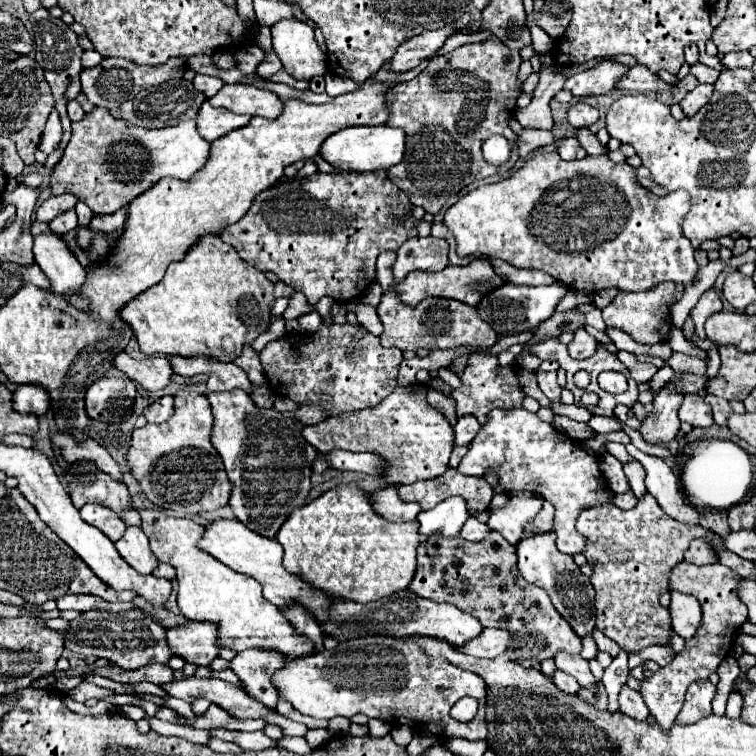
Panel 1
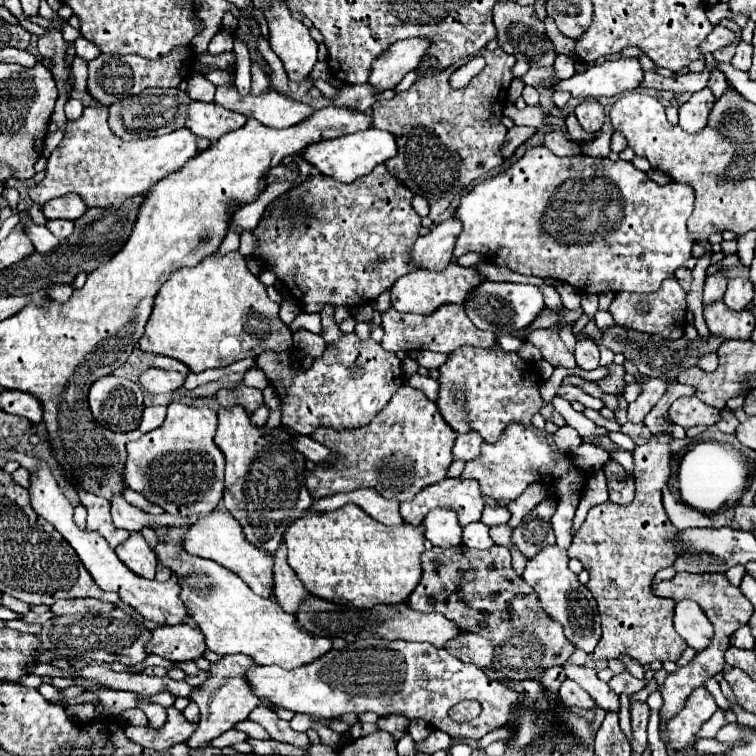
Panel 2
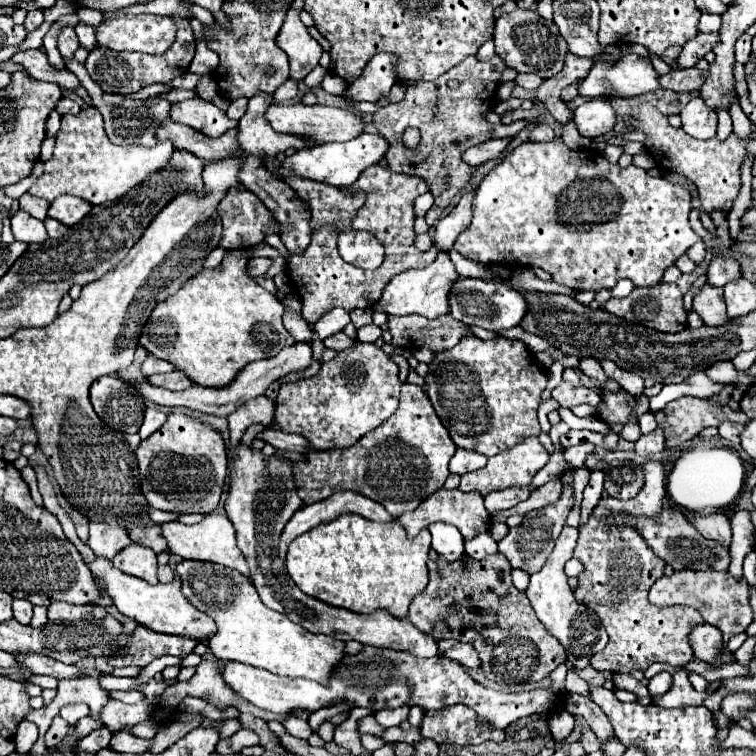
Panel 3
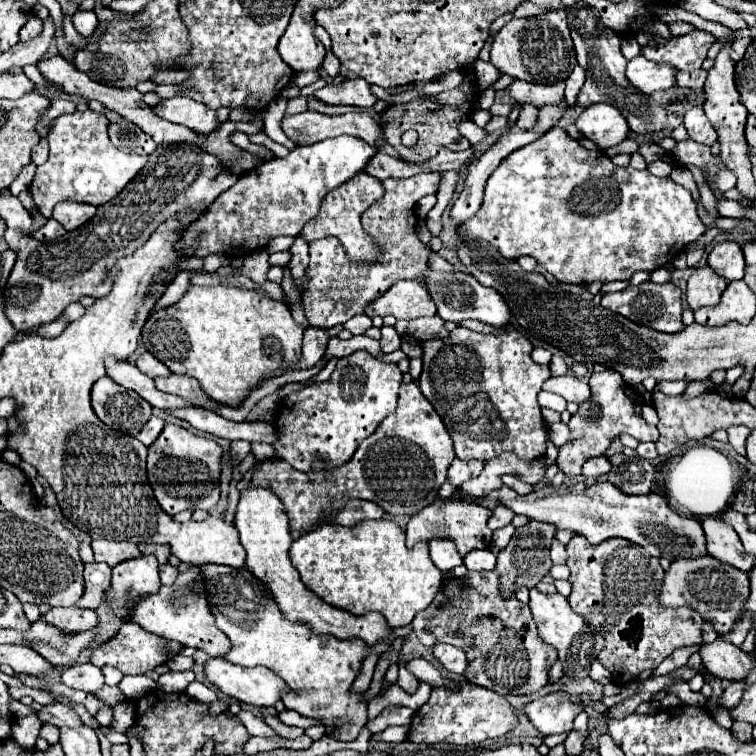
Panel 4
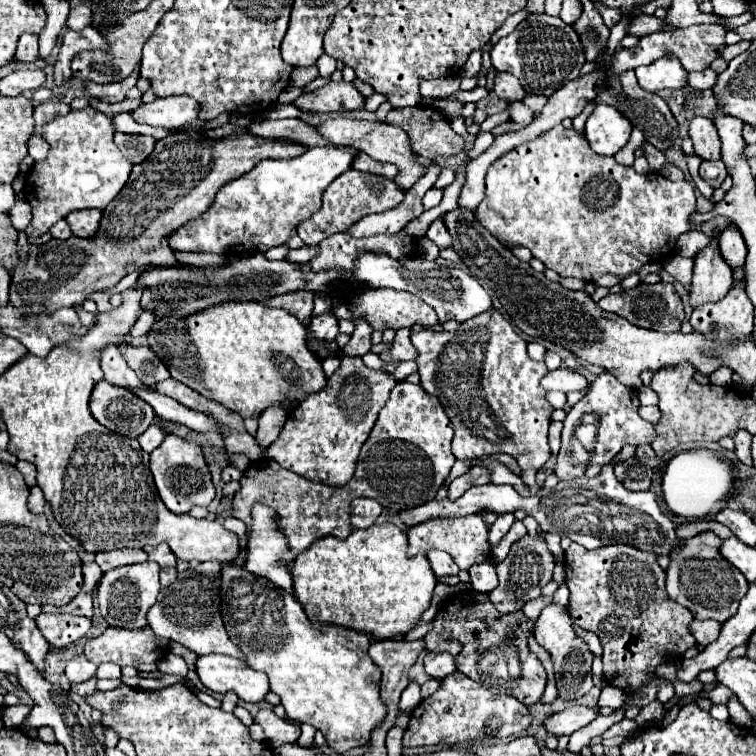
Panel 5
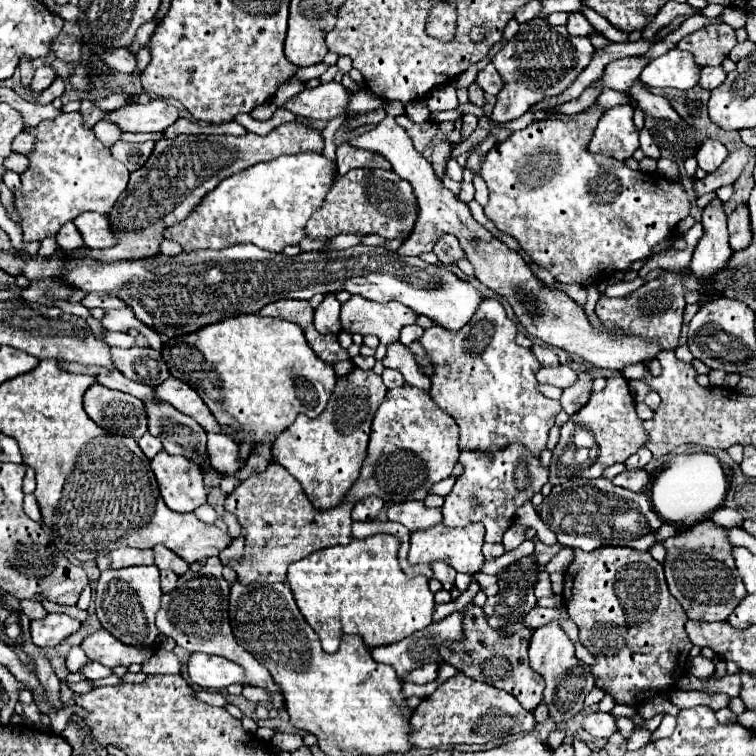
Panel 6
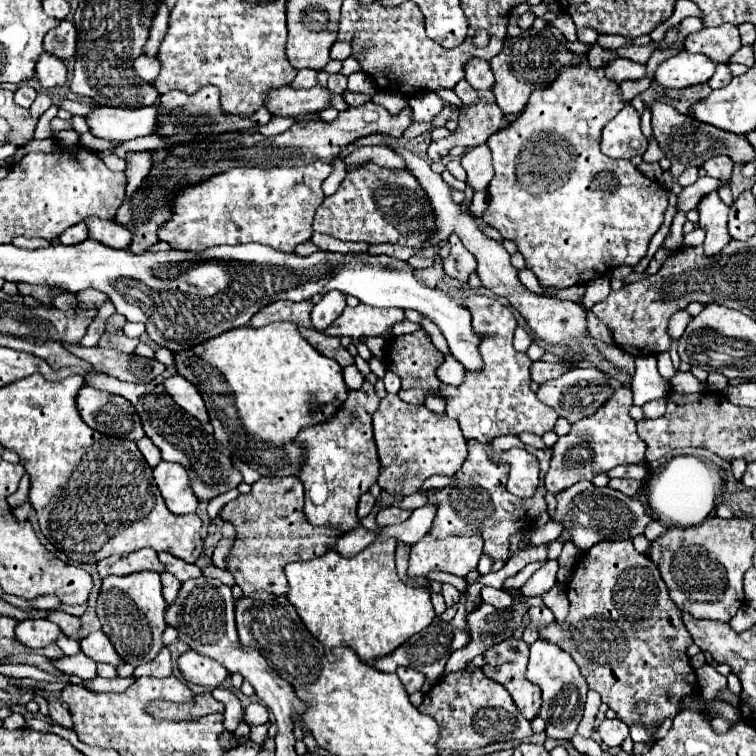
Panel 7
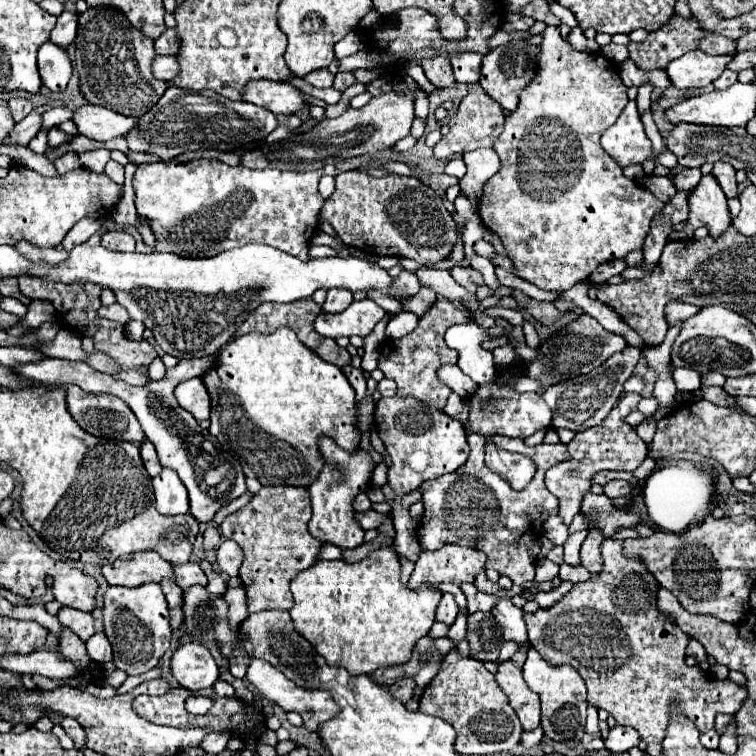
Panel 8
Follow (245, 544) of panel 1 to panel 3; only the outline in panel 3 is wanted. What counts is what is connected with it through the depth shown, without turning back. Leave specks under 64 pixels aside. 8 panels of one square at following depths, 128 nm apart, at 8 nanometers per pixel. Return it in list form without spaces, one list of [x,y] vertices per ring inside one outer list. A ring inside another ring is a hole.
[[[206,514],[200,524],[186,526],[182,522],[170,522],[170,524],[160,524],[162,536],[168,540],[168,548],[172,554],[178,554],[184,560],[204,560],[204,562],[216,562],[228,568],[238,570],[244,576],[250,576],[248,564],[240,548],[236,546],[236,530],[232,522],[226,516],[220,514]]]

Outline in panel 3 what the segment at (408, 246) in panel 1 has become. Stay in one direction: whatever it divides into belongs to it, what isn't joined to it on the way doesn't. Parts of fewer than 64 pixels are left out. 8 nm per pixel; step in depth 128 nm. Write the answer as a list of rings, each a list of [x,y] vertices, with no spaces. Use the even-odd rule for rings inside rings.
[[[474,190],[464,194],[458,202],[458,206],[444,216],[438,224],[436,224],[436,234],[434,234],[434,246],[440,250],[450,250],[454,246],[454,240],[460,232],[466,230],[466,226],[472,220],[472,200],[474,200]]]

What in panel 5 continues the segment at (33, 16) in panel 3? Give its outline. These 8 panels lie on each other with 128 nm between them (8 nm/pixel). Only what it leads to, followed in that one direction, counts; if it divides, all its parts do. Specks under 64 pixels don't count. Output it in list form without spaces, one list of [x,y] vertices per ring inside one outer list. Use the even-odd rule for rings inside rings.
[[[24,34],[18,42],[16,50],[18,62],[36,62],[38,60],[38,38],[32,34]]]

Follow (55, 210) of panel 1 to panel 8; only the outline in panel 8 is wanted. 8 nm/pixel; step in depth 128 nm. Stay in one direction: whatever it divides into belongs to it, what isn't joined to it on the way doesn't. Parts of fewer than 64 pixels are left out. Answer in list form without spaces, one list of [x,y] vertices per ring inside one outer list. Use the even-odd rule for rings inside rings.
[[[108,232],[102,236],[102,246],[114,252],[132,252],[134,244],[134,238],[126,232]]]

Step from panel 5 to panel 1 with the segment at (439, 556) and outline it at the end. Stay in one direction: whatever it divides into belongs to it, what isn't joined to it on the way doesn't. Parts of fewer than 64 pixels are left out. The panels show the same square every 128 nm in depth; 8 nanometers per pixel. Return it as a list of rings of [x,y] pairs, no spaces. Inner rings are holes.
[[[458,496],[448,498],[444,502],[440,502],[438,506],[434,506],[432,510],[418,514],[420,534],[424,534],[424,536],[432,536],[432,534],[458,536],[466,518],[468,518],[466,502]]]

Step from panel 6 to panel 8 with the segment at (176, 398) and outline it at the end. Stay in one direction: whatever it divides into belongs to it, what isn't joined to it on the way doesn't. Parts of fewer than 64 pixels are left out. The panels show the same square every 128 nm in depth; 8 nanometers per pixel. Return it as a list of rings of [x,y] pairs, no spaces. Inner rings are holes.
[[[190,378],[176,386],[178,404],[188,410],[196,420],[210,418],[210,396],[200,378]]]

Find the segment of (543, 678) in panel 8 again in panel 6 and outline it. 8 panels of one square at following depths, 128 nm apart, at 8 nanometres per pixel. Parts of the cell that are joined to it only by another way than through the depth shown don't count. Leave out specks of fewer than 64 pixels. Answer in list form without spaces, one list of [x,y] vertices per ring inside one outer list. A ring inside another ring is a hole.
[[[550,622],[550,624],[534,630],[532,640],[530,640],[530,666],[546,682],[544,704],[550,710],[550,718],[556,722],[556,730],[550,732],[550,736],[548,736],[548,746],[552,750],[556,750],[566,738],[564,724],[584,708],[584,696],[594,688],[594,678],[590,674],[590,666],[582,664],[574,656],[574,644],[564,634],[564,630],[558,626],[558,622]]]

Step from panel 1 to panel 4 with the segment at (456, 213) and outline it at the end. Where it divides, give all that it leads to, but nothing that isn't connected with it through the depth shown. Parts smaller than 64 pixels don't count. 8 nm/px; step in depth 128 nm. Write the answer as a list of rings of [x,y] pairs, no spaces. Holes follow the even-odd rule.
[[[560,126],[552,128],[550,132],[546,132],[542,138],[538,138],[536,142],[522,146],[520,150],[514,150],[510,156],[506,156],[506,160],[500,162],[500,166],[492,172],[492,176],[486,182],[486,192],[484,192],[484,202],[480,206],[480,210],[476,212],[476,216],[472,220],[466,222],[466,232],[472,238],[482,238],[486,242],[490,242],[492,246],[496,246],[500,250],[500,254],[508,260],[516,260],[518,256],[532,256],[538,260],[538,264],[542,264],[558,282],[570,282],[570,284],[590,284],[594,280],[600,282],[612,282],[612,280],[630,280],[630,276],[638,270],[648,270],[654,272],[656,268],[662,268],[666,264],[670,264],[684,246],[688,246],[690,242],[698,240],[708,226],[698,218],[696,214],[696,202],[690,194],[690,190],[686,190],[684,186],[676,184],[672,178],[658,178],[652,176],[648,170],[634,170],[632,166],[628,168],[620,168],[616,164],[612,164],[610,156],[606,152],[600,150],[586,150],[584,146],[580,146],[572,136],[568,136]]]

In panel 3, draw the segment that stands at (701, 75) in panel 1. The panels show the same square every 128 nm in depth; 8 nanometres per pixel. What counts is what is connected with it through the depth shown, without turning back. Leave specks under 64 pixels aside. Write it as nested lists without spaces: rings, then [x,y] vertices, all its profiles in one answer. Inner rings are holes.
[[[717,110],[718,127],[716,137],[720,141],[724,141],[733,131],[732,119],[727,110]]]

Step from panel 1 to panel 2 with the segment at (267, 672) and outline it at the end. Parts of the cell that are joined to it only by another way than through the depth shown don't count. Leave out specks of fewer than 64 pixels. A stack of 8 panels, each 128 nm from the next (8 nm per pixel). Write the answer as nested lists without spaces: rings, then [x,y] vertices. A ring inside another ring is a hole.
[[[232,654],[232,656],[224,656],[220,658],[218,662],[212,662],[208,674],[210,674],[210,682],[208,684],[202,684],[196,688],[196,692],[192,692],[190,700],[198,704],[200,708],[200,722],[198,722],[198,728],[196,732],[188,738],[188,744],[192,748],[206,748],[210,746],[210,742],[214,738],[218,738],[220,734],[224,734],[226,730],[234,728],[236,722],[240,720],[246,720],[248,718],[248,712],[252,712],[252,708],[256,706],[270,706],[272,710],[276,710],[276,714],[282,718],[282,720],[291,720],[294,716],[294,712],[284,710],[284,708],[276,708],[272,706],[270,702],[264,702],[262,698],[258,700],[254,694],[252,694],[252,688],[248,686],[246,678],[244,678],[244,672],[250,668],[250,666],[256,666],[250,658],[246,658],[244,654]]]

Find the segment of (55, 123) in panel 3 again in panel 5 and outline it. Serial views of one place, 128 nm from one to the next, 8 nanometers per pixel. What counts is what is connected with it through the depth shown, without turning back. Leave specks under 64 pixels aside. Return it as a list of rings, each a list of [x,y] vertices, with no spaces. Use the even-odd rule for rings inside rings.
[[[33,132],[30,136],[27,146],[28,153],[32,157],[34,162],[46,158],[50,150],[49,144],[35,132]]]

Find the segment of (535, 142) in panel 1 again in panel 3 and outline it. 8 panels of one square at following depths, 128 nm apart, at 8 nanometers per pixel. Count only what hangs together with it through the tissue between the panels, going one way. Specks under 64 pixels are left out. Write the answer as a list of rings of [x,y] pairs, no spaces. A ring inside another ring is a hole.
[[[502,138],[502,140],[488,140],[480,146],[474,146],[472,150],[468,148],[462,156],[462,160],[466,160],[466,164],[472,164],[472,166],[478,166],[490,158],[496,158],[502,154],[502,150],[506,148],[506,144],[510,142],[510,138]]]

